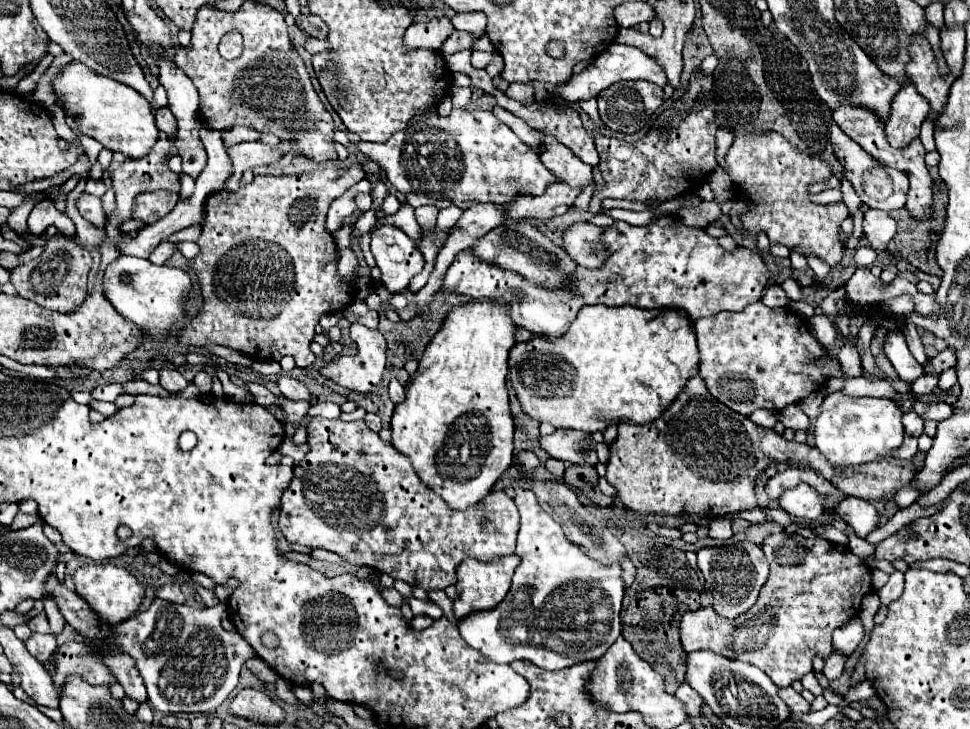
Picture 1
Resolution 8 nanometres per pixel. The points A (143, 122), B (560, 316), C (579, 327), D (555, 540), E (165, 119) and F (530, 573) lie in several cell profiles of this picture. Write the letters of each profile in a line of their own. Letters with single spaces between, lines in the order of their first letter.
A
B
C
D F
E

